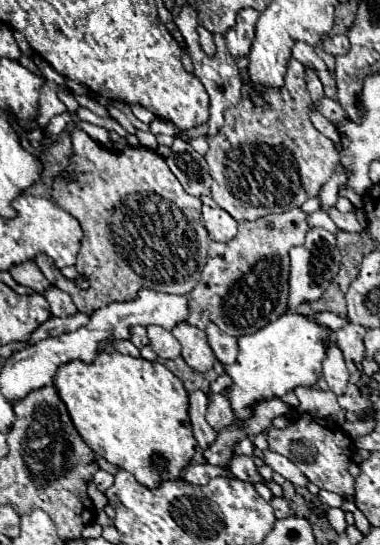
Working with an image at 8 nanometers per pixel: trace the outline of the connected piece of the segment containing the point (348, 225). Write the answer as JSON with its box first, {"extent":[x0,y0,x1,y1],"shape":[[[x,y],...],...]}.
{"extent":[328,207,362,233],"shape":[[[330,207],[330,209],[328,209],[328,215],[330,215],[330,219],[332,219],[342,231],[350,231],[350,233],[352,233],[352,231],[362,231],[362,227],[360,227],[354,211],[352,211],[352,213],[340,213],[336,207]]]}

